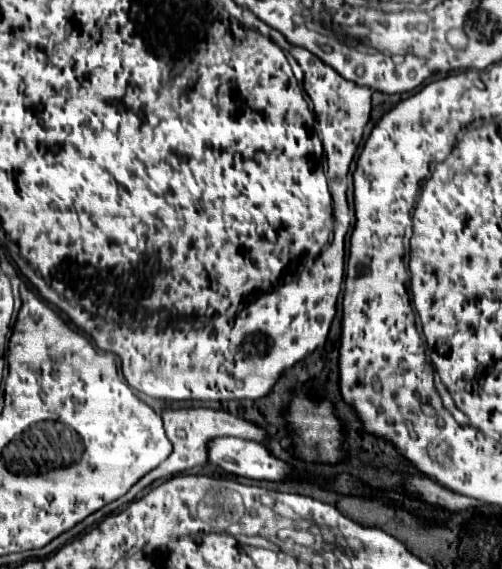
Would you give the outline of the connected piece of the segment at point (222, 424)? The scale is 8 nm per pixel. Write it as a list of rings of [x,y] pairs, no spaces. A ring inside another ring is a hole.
[[[183,408],[183,410],[165,410],[161,414],[163,422],[165,422],[165,432],[167,432],[167,438],[171,440],[173,444],[173,452],[169,454],[169,458],[159,464],[155,470],[151,470],[149,474],[145,474],[125,496],[123,500],[119,500],[121,504],[117,506],[125,506],[129,502],[133,502],[133,498],[147,486],[151,484],[153,480],[157,478],[165,478],[165,476],[171,476],[175,472],[183,472],[187,468],[195,468],[195,466],[203,466],[207,462],[207,442],[213,440],[213,438],[219,438],[219,436],[235,436],[235,438],[243,438],[243,440],[255,440],[255,442],[263,442],[267,438],[267,432],[259,426],[255,426],[253,422],[247,422],[243,418],[237,418],[229,412],[223,412],[223,410],[211,410],[211,408]]]

